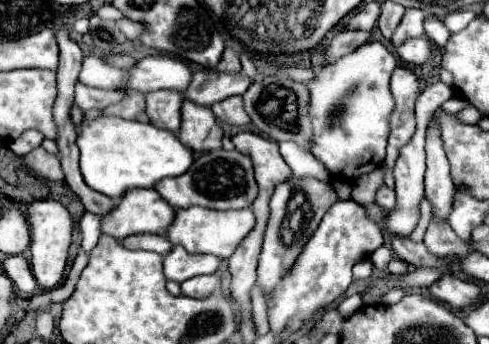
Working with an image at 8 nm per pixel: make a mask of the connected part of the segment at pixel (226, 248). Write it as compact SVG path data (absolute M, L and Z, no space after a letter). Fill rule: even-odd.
M204 207L178 209L178 215L174 217L170 231L166 231L166 239L172 245L182 245L190 253L216 255L220 259L228 259L240 245L240 241L252 231L254 223L256 219L250 209L238 209L238 211L212 211Z

